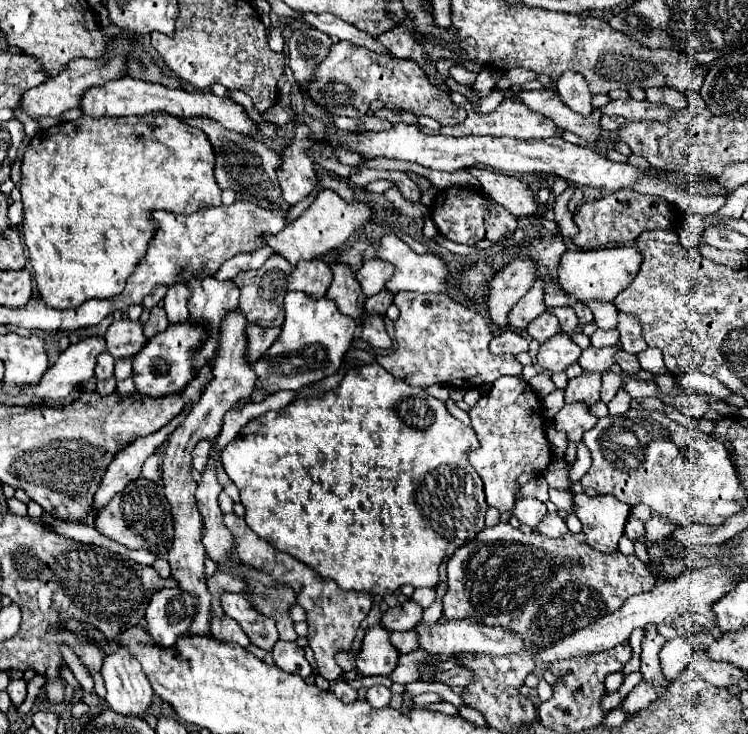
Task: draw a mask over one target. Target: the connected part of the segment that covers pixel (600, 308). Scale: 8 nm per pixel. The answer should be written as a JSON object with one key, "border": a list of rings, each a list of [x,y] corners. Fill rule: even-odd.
{"border":[[[591,305],[589,307],[593,317],[595,317],[595,325],[599,329],[615,329],[617,327],[617,309],[615,305]]]}

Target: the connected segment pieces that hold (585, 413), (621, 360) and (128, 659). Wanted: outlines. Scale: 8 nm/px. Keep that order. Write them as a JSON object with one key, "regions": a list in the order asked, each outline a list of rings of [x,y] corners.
{"regions":[[[[565,405],[553,419],[553,425],[557,431],[565,431],[567,441],[581,443],[581,437],[585,431],[595,425],[595,417],[589,413],[587,405]]],[[[623,349],[619,353],[615,353],[615,363],[621,367],[621,373],[623,375],[635,375],[635,373],[641,371],[641,365],[639,365],[637,355],[625,353]]],[[[127,649],[115,651],[103,659],[101,677],[105,681],[105,701],[121,715],[143,715],[153,701],[153,689],[141,663]]]]}

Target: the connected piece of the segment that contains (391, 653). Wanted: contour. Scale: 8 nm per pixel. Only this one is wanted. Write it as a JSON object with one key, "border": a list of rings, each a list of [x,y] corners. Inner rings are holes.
{"border":[[[383,625],[367,629],[363,647],[355,659],[359,673],[363,675],[389,675],[399,661],[399,651],[391,645],[391,633]]]}

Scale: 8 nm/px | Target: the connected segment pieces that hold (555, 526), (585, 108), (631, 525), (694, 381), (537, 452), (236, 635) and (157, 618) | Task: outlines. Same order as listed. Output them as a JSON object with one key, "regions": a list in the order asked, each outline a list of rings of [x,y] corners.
{"regions":[[[[547,513],[543,521],[537,525],[537,529],[547,537],[563,537],[569,531],[565,519],[559,513]]],[[[565,71],[559,79],[557,79],[557,91],[563,97],[563,101],[567,101],[567,105],[571,109],[575,109],[577,113],[583,115],[591,115],[593,107],[591,107],[591,91],[587,87],[587,81],[583,75],[575,73],[575,71]]],[[[629,519],[627,521],[627,525],[625,525],[625,535],[631,539],[631,541],[637,541],[637,539],[641,539],[643,535],[645,535],[645,527],[643,527],[643,521],[639,521],[639,519]]],[[[699,371],[675,377],[675,383],[677,383],[677,387],[683,395],[703,393],[703,395],[711,395],[711,397],[717,397],[717,399],[725,399],[725,397],[731,395],[731,393],[727,393],[725,385],[719,383],[719,379],[705,375],[705,373],[699,373]]],[[[501,377],[493,387],[469,409],[471,427],[481,443],[479,449],[469,453],[469,463],[479,473],[485,485],[485,499],[489,507],[511,511],[521,491],[519,475],[545,469],[551,463],[551,447],[543,431],[541,401],[521,377]]],[[[227,615],[212,618],[210,631],[215,639],[219,639],[223,643],[233,643],[233,645],[241,645],[241,647],[249,645],[249,637],[241,629],[241,625]]],[[[161,589],[151,597],[145,613],[147,633],[159,647],[173,647],[175,641],[187,633],[187,625],[195,615],[195,599],[183,589]]]]}

